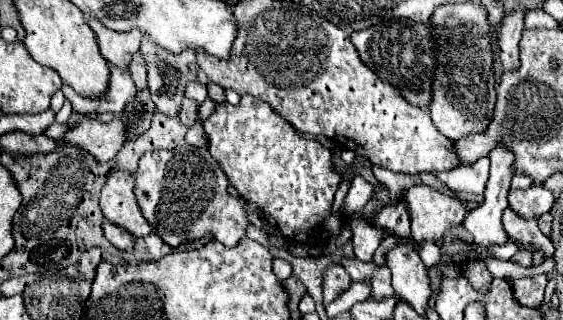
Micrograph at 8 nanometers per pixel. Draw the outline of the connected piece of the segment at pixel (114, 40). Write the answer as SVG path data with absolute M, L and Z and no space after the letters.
M89 16L85 18L87 24L91 26L91 30L95 32L97 36L97 44L99 44L99 50L101 50L101 56L117 66L117 68L123 68L127 70L129 68L129 62L133 58L133 54L139 50L139 42L141 42L141 32L139 30L131 30L131 32L115 32L115 30L109 30L105 28L99 20L91 20Z

